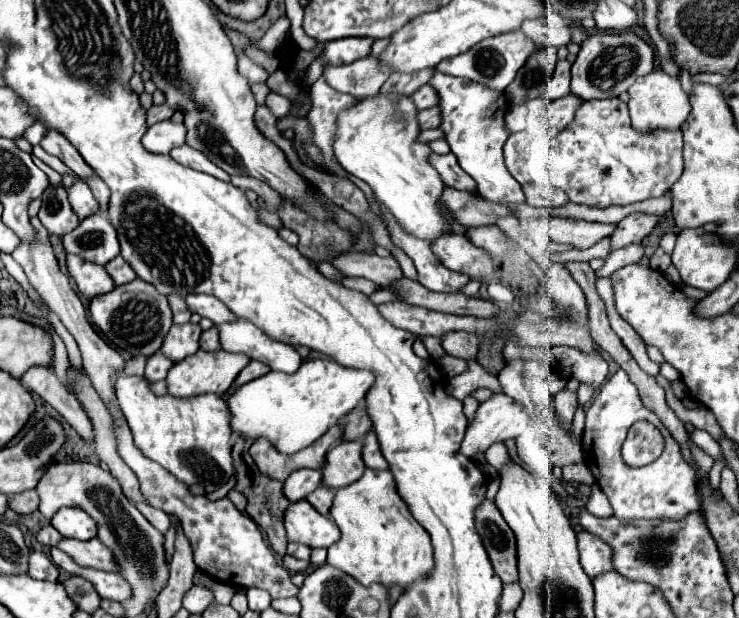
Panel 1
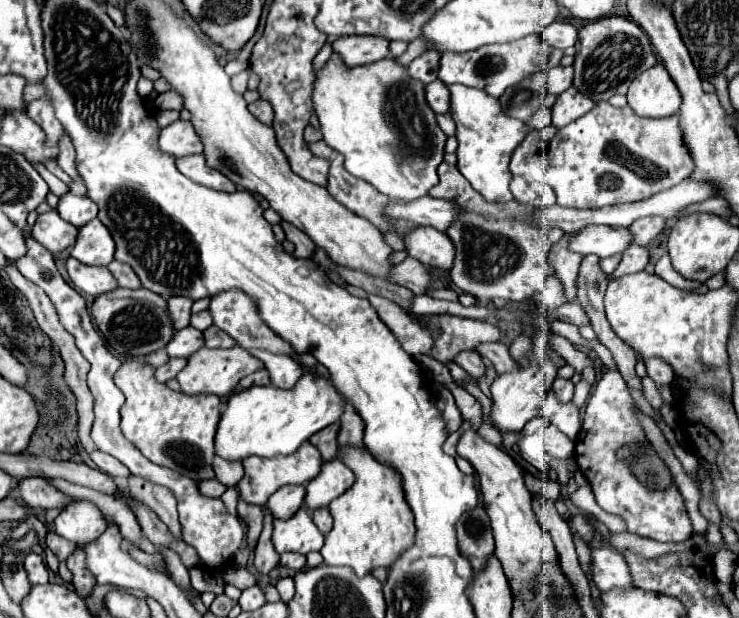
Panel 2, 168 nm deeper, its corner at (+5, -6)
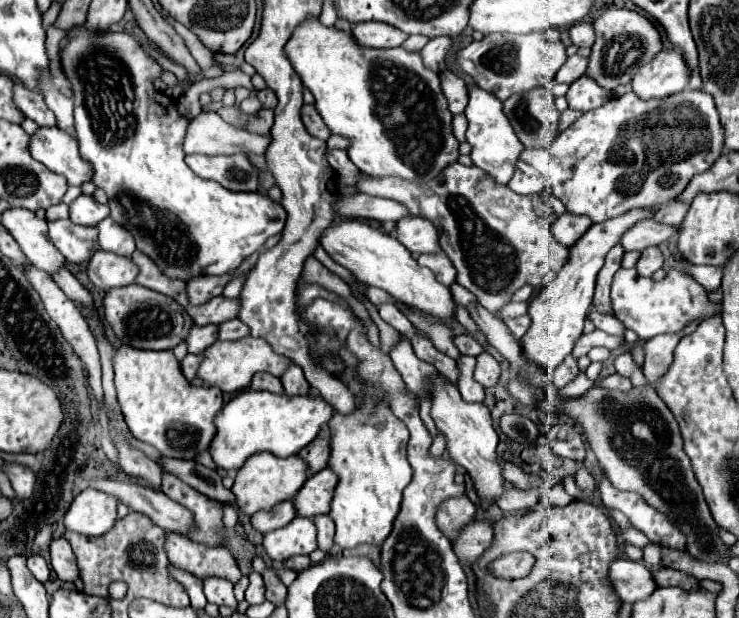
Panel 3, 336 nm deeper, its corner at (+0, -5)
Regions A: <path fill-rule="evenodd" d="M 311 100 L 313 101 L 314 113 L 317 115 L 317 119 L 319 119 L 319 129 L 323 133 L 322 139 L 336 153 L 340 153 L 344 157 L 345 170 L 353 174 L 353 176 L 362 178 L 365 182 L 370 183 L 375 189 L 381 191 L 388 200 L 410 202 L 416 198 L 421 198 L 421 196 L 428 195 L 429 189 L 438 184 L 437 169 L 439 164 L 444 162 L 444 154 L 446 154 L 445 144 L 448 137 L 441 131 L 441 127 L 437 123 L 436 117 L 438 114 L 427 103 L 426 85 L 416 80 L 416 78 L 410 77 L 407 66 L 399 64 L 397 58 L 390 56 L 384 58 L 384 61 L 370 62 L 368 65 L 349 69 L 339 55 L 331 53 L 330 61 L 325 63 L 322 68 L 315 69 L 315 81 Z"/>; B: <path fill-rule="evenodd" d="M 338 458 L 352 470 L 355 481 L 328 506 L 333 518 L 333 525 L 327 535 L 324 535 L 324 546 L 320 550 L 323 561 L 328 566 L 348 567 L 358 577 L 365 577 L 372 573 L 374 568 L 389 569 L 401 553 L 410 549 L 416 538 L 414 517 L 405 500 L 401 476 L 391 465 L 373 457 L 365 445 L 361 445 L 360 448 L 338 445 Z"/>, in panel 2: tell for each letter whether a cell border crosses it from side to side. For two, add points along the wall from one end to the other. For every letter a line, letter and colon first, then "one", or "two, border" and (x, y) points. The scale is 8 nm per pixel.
A: one
B: one

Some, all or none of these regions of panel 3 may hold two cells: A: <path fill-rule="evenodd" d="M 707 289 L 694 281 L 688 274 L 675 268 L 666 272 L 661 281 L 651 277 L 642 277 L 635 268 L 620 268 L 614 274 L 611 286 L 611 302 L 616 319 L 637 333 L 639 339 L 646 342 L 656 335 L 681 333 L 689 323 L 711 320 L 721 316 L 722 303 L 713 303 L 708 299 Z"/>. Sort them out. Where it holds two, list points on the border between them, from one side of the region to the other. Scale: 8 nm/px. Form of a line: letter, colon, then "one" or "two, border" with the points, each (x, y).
A: one

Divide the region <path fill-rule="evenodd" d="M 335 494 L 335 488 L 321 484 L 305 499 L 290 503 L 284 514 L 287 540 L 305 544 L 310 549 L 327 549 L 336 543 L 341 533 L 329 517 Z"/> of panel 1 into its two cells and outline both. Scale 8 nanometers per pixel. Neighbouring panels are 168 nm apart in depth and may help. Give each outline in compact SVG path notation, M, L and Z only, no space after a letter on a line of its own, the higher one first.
M321 484L318 488L314 489L314 492L310 492L309 496L306 496L305 499L308 500L320 514L329 516L329 510L330 507L332 507L335 494L335 488Z
M306 499L290 503L284 514L284 527L289 542L305 544L310 549L327 549L341 536L334 520L320 514Z

